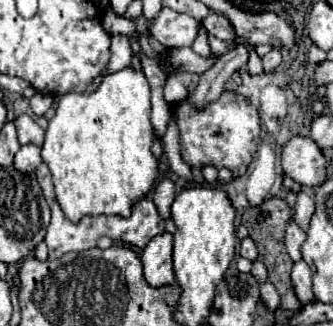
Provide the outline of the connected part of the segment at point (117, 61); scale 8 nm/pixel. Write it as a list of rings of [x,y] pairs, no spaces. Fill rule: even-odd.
[[[114,35],[110,51],[112,51],[112,57],[102,75],[110,73],[110,71],[120,71],[122,67],[130,65],[130,61],[132,61],[132,51],[130,51],[130,43],[128,43],[126,35]]]

